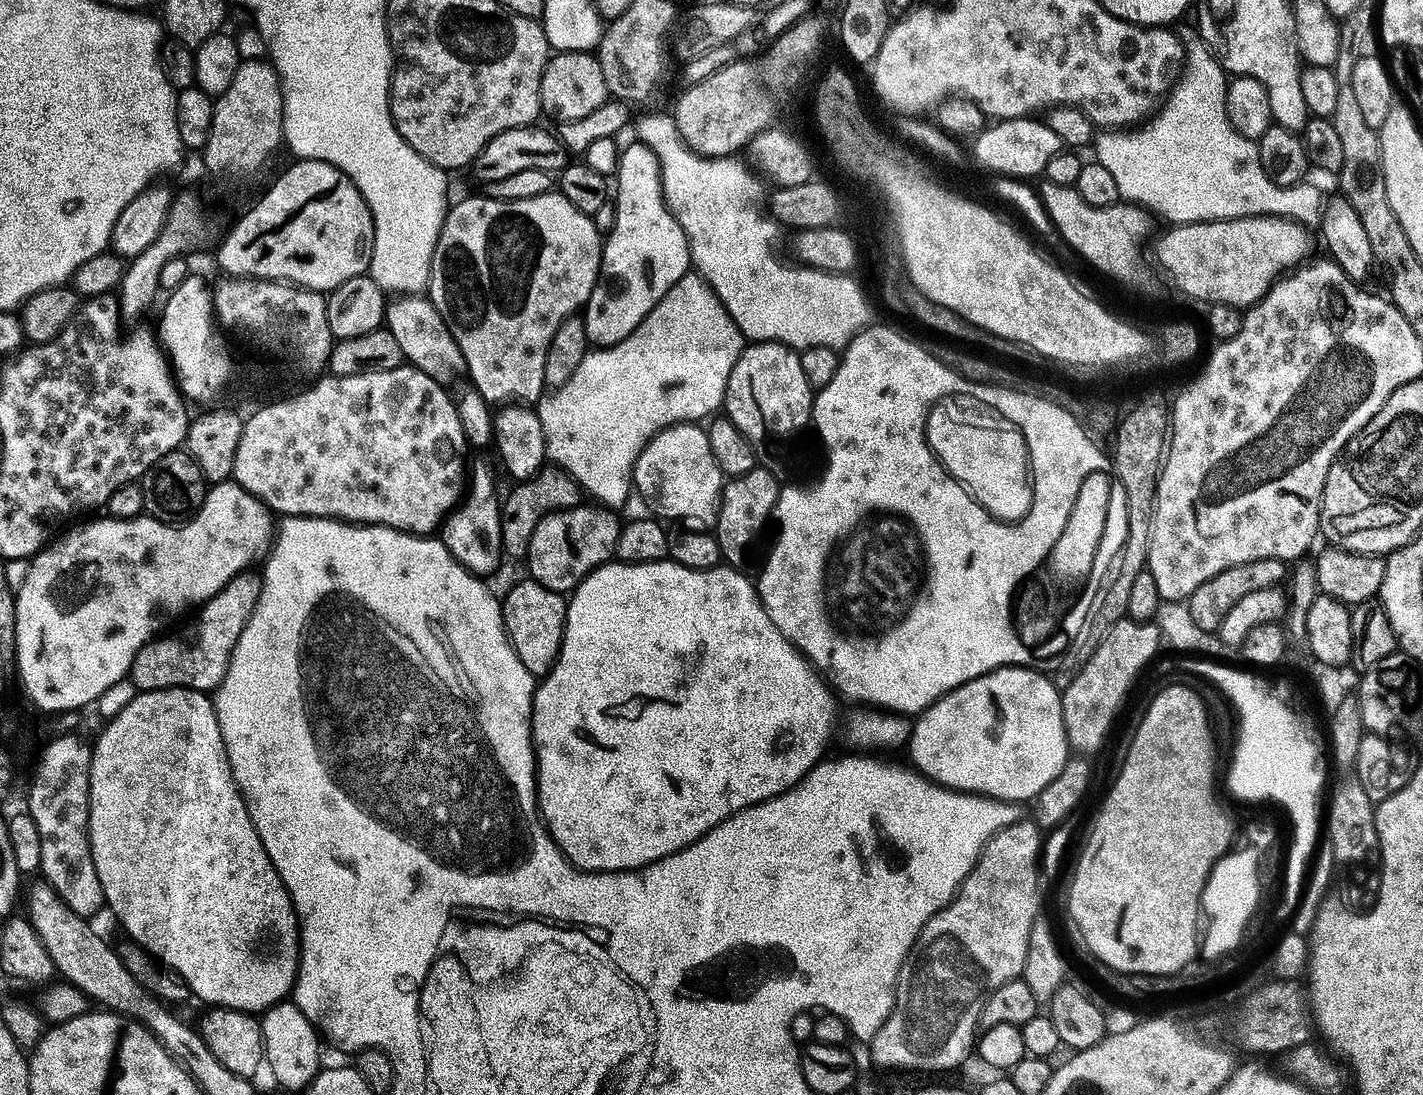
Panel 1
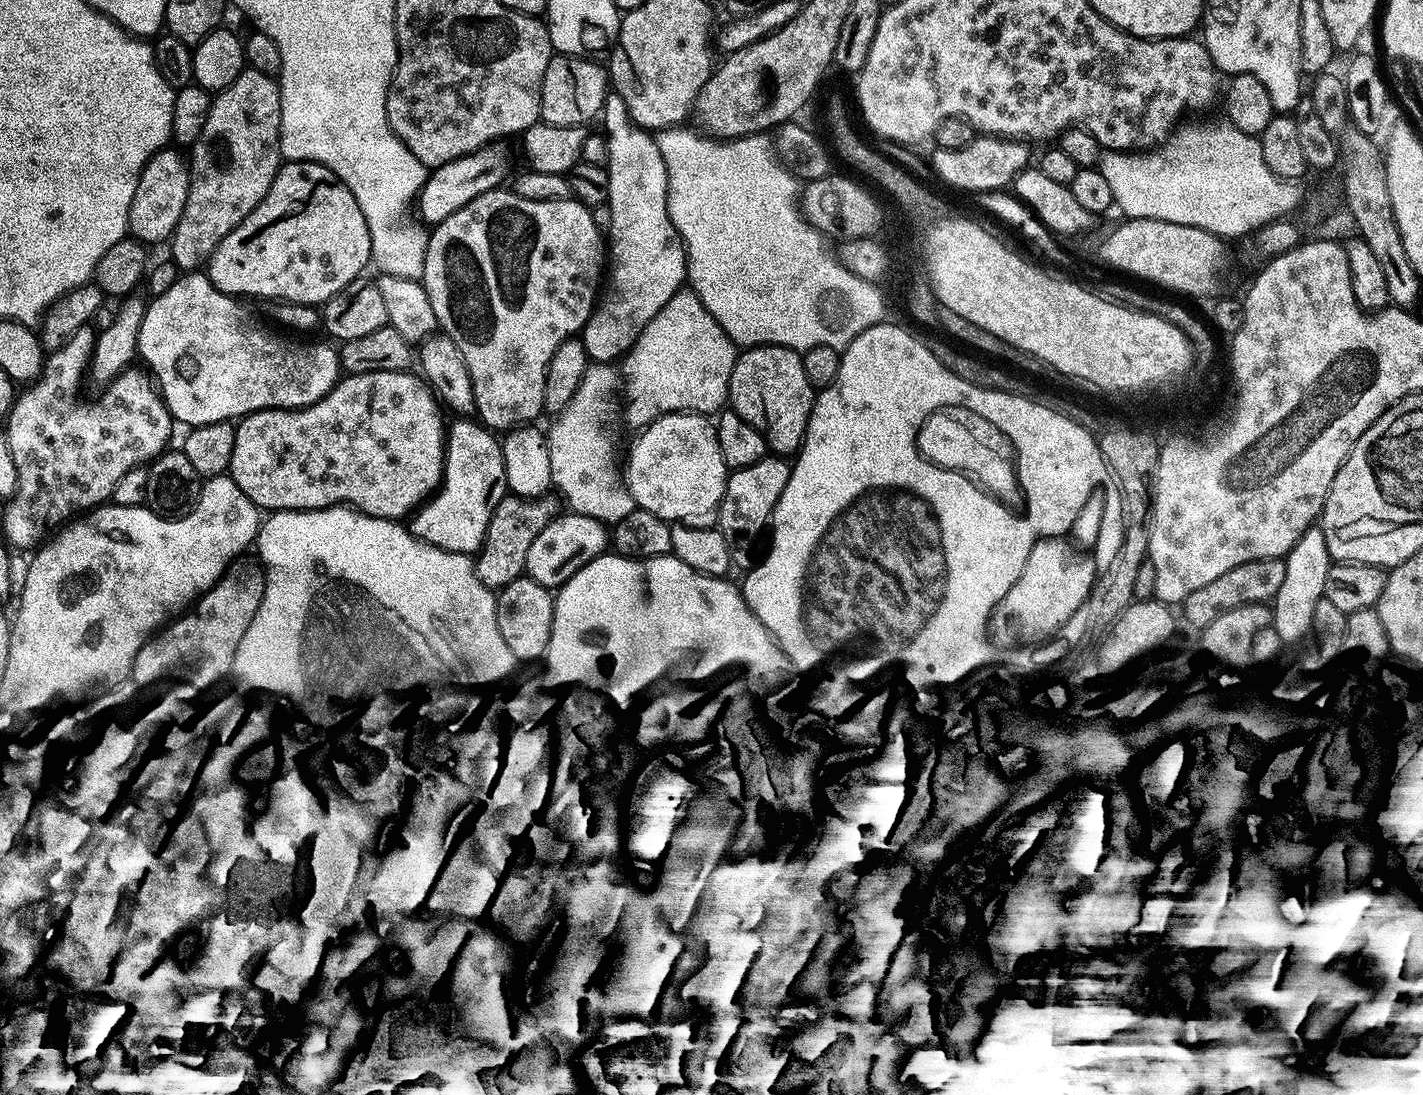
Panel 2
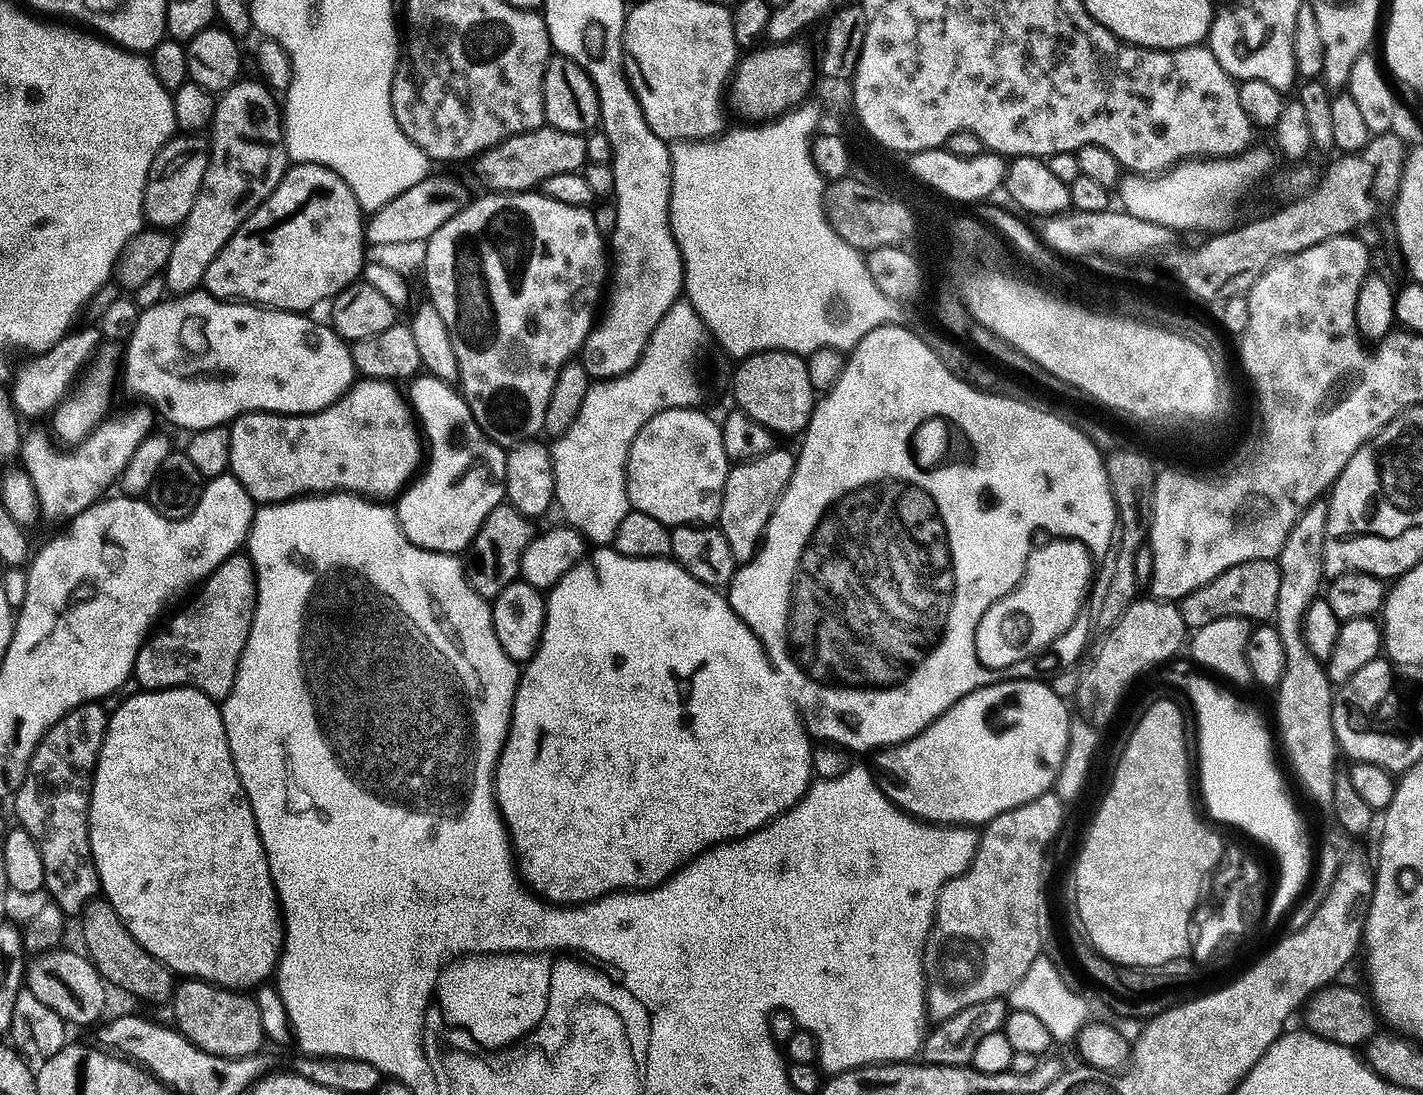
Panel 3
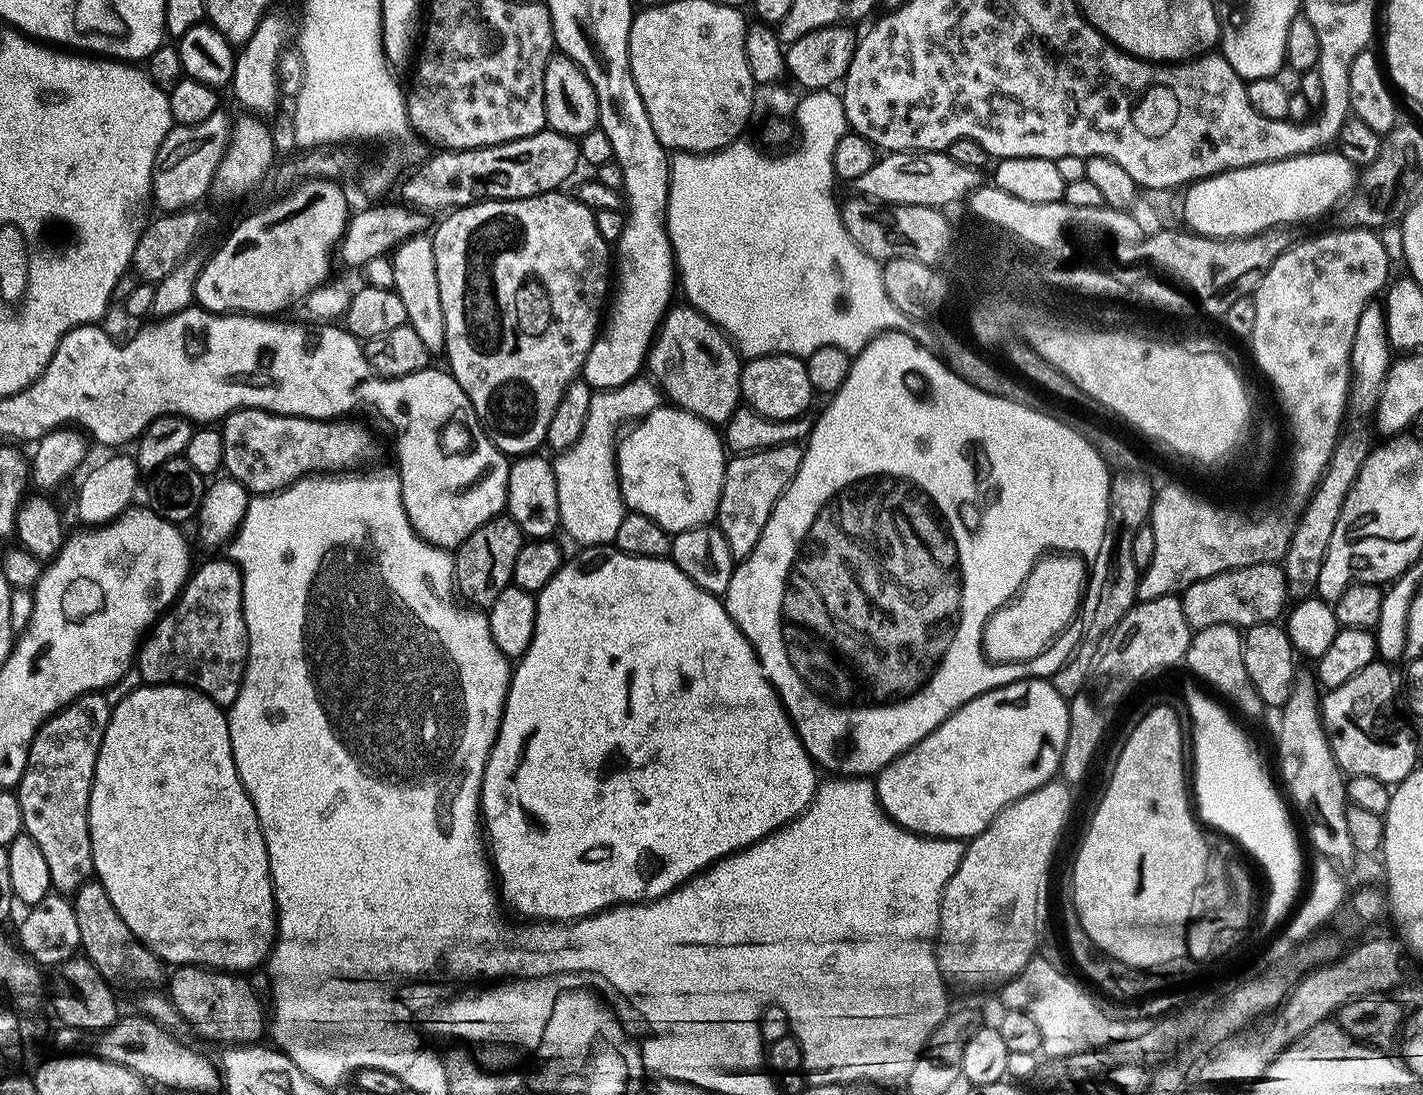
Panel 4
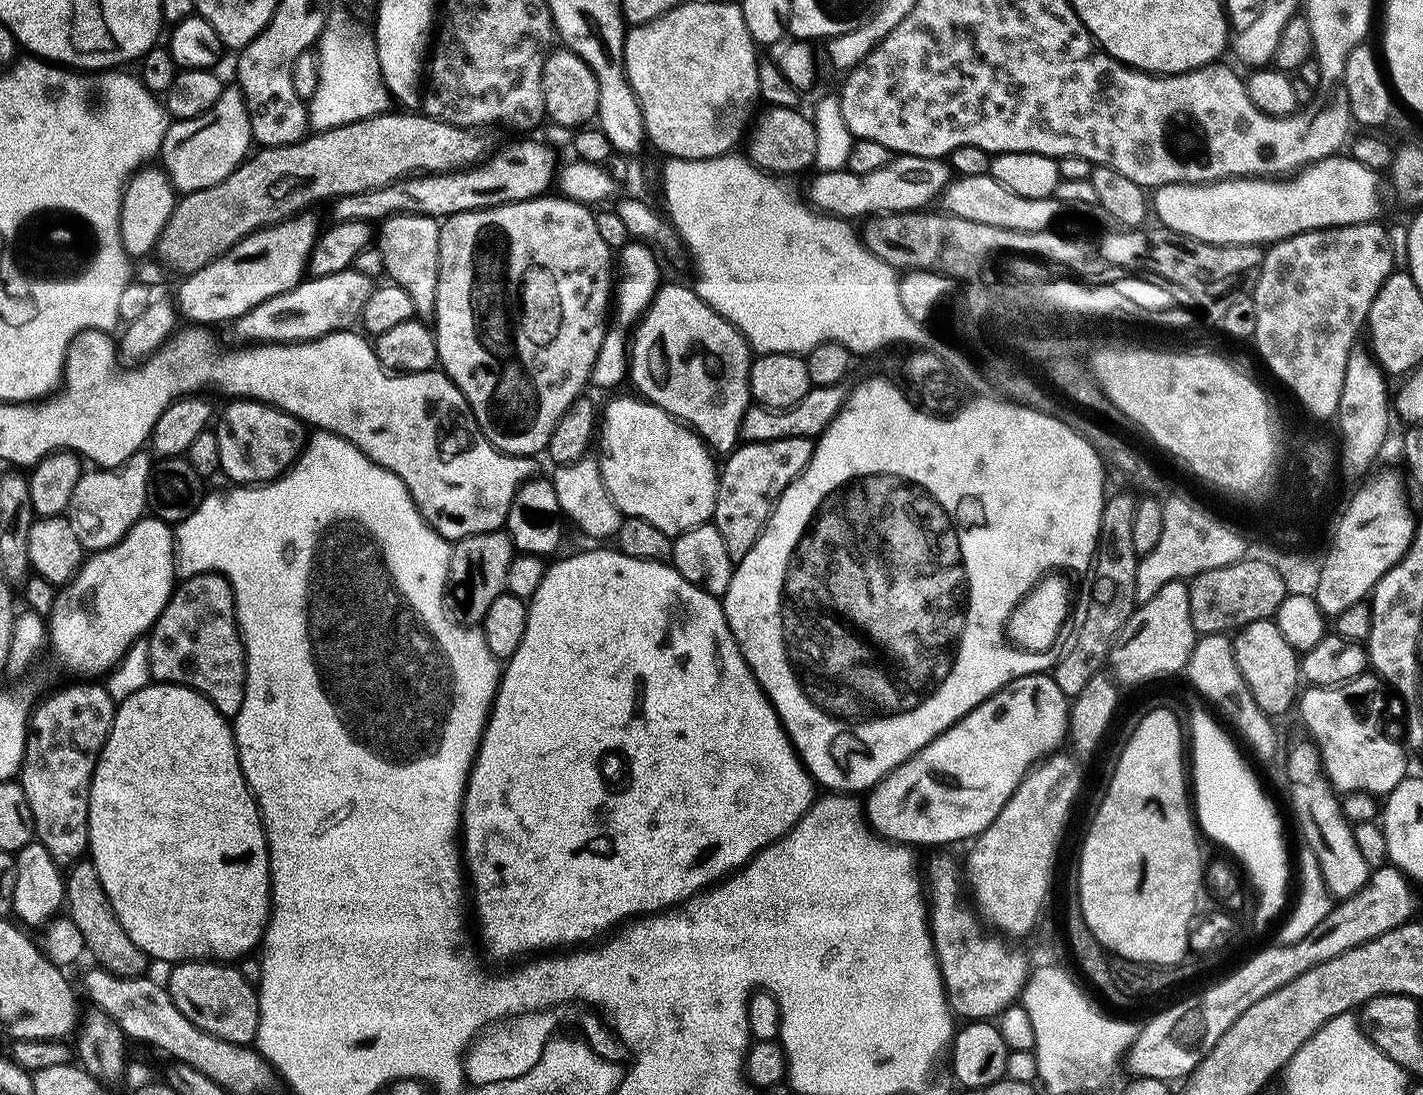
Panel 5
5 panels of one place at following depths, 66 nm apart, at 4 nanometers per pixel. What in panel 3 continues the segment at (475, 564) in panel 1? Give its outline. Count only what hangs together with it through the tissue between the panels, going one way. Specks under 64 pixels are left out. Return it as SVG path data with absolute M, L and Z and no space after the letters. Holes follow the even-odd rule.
M424 374L411 381L410 403L426 441L426 463L416 479L399 497L394 511L400 529L414 546L427 552L464 554L471 549L482 522L494 514L499 504L506 500L506 462L508 452L489 438L478 426L467 400L453 385Z

